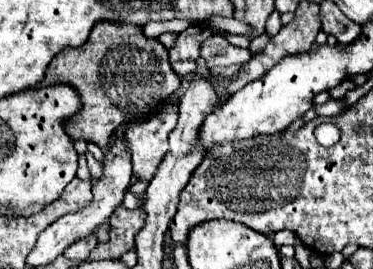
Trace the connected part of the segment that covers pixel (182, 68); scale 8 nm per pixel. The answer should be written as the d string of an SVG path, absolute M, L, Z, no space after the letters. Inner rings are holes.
M185 60L172 64L172 68L180 78L184 78L191 76L195 72L197 65L194 60Z

